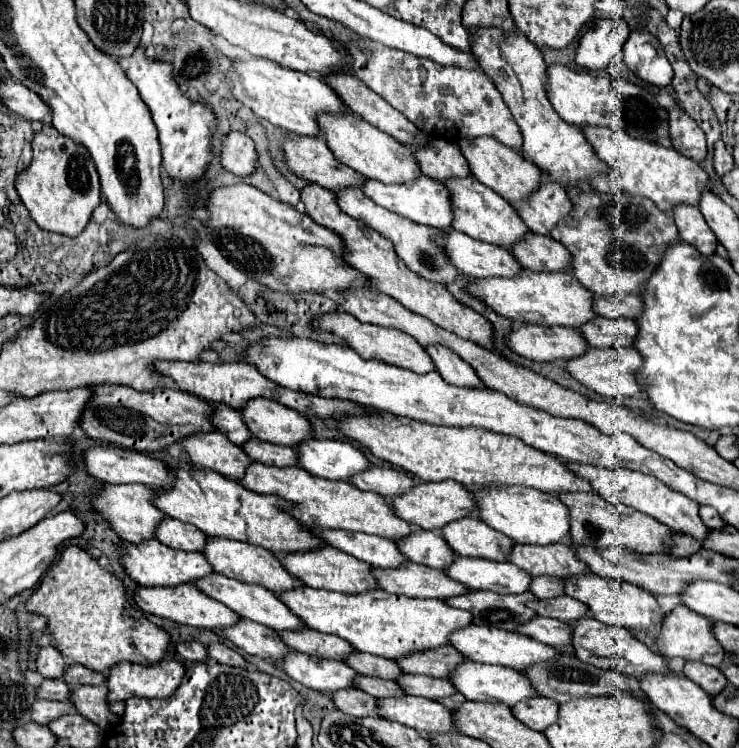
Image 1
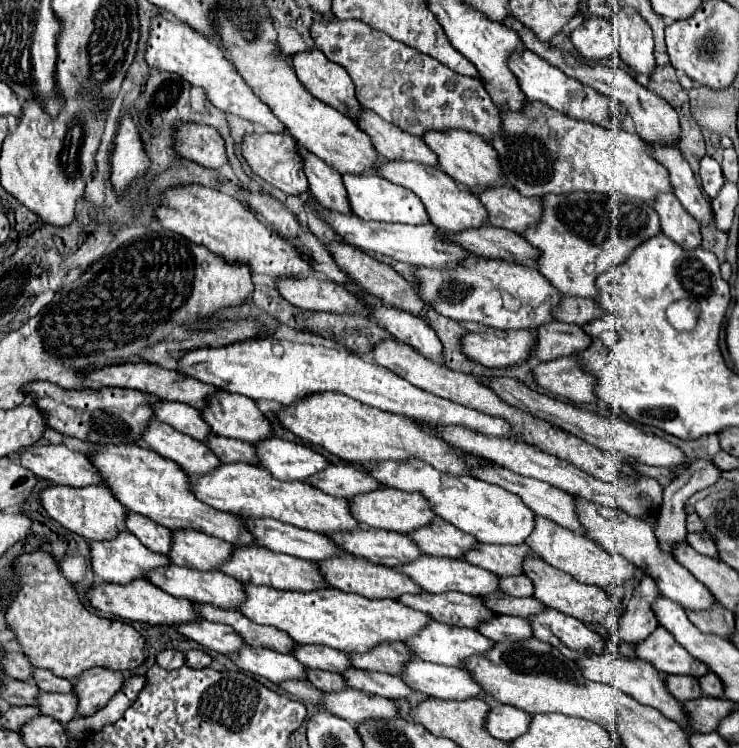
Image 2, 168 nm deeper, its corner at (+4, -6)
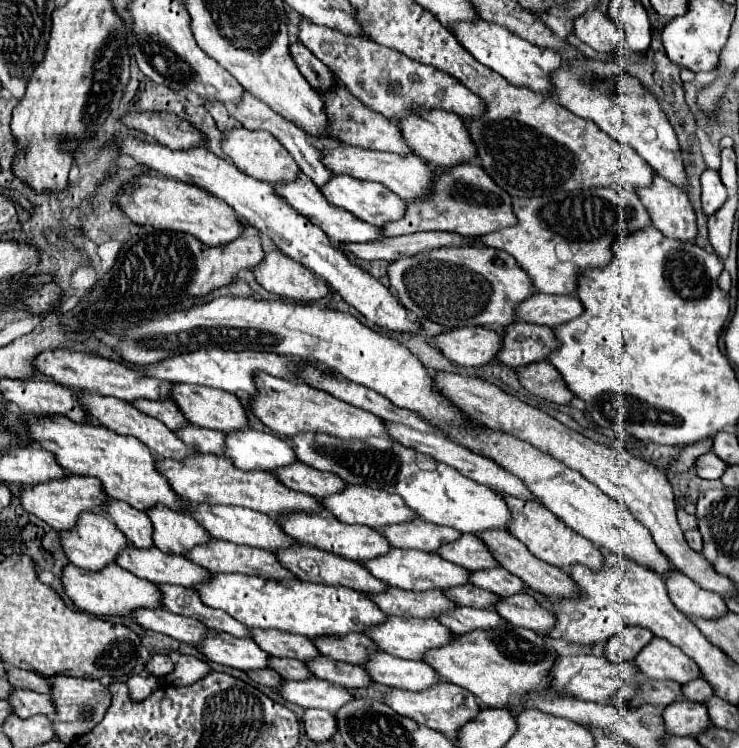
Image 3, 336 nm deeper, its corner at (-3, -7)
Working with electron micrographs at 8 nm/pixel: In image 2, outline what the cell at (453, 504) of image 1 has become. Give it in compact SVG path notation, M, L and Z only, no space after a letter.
M378 488L376 492L364 494L364 496L352 496L350 500L350 514L358 524L370 526L370 528L384 528L384 530L394 530L394 532L410 532L420 526L426 526L432 522L434 514L422 494L408 494L402 490L394 488Z

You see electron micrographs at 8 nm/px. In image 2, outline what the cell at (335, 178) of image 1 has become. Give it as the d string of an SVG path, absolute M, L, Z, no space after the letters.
M254 132L254 134L246 134L242 138L240 152L242 152L244 160L248 162L248 166L252 168L252 172L256 176L266 180L274 188L280 188L286 194L296 194L298 196L298 194L308 192L308 180L306 180L306 174L304 174L302 160L298 160L300 156L296 156L294 144L296 144L296 140L290 134Z

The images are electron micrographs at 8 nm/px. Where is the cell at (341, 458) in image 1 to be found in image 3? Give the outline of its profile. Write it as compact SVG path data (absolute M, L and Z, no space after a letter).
M253 429L229 433L225 457L245 471L275 471L299 461L293 447L285 439Z

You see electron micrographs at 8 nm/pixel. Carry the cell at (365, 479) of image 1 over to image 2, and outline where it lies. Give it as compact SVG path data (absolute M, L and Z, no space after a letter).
M330 464L328 468L324 468L324 472L310 476L306 482L338 498L352 498L356 494L364 494L380 488L380 482L372 480L372 476L364 474L354 464L338 464L338 466Z

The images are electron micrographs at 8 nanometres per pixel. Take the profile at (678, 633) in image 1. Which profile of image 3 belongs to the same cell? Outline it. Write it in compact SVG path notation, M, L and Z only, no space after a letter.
M655 637L641 649L635 657L635 665L649 679L671 679L685 685L701 677L701 669L695 661L689 661L681 649L661 637Z

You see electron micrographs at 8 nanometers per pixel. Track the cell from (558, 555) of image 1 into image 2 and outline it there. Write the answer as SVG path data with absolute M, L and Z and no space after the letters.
M476 544L462 558L474 566L480 566L496 576L516 576L522 574L522 562L530 550L520 546L496 546L496 544Z

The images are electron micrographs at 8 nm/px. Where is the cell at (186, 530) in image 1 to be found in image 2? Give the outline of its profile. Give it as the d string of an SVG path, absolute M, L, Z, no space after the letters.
M128 512L126 516L126 530L132 532L148 550L164 554L170 550L170 542L172 542L172 534L168 528L148 520L146 516Z

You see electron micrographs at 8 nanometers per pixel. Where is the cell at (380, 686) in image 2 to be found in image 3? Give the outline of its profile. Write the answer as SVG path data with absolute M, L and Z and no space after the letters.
M319 657L315 661L309 661L307 667L315 673L315 677L327 679L327 681L331 681L335 685L341 685L341 687L347 687L347 689L367 687L367 685L375 683L363 667L341 663L341 661L327 659L327 657Z

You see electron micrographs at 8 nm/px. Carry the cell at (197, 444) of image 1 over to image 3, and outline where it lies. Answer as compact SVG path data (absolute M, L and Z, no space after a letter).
M83 393L81 395L81 405L85 405L85 411L95 417L103 427L115 431L115 433L121 433L121 435L133 435L137 437L141 443L145 443L157 457L165 457L165 459L175 459L175 461L185 461L185 457L191 457L191 453L195 455L197 451L183 443L175 431L167 429L167 425L163 425L159 419L155 417L149 417L145 413L141 413L139 409L135 409L131 403L127 401L119 401L115 397L99 397L99 395L89 395L89 393Z

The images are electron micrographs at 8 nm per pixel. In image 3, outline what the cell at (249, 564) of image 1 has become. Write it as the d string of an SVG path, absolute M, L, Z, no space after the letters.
M157 505L147 511L151 523L153 523L153 541L155 547L163 553L171 555L185 555L197 545L207 545L213 541L213 537L205 531L203 525L199 525L193 517L175 513L163 505Z

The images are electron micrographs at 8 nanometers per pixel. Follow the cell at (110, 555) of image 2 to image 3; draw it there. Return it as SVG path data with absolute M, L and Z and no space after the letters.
M87 513L79 519L79 529L73 529L71 533L61 533L61 545L73 565L95 573L115 563L117 555L123 549L131 547L129 539L115 527L113 521L109 521L105 515L93 515L93 513Z

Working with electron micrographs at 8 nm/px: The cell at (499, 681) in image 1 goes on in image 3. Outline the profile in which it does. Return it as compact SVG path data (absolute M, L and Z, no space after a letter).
M387 653L371 655L365 669L369 671L375 683L407 691L425 691L443 681L441 675L425 661L399 659Z

